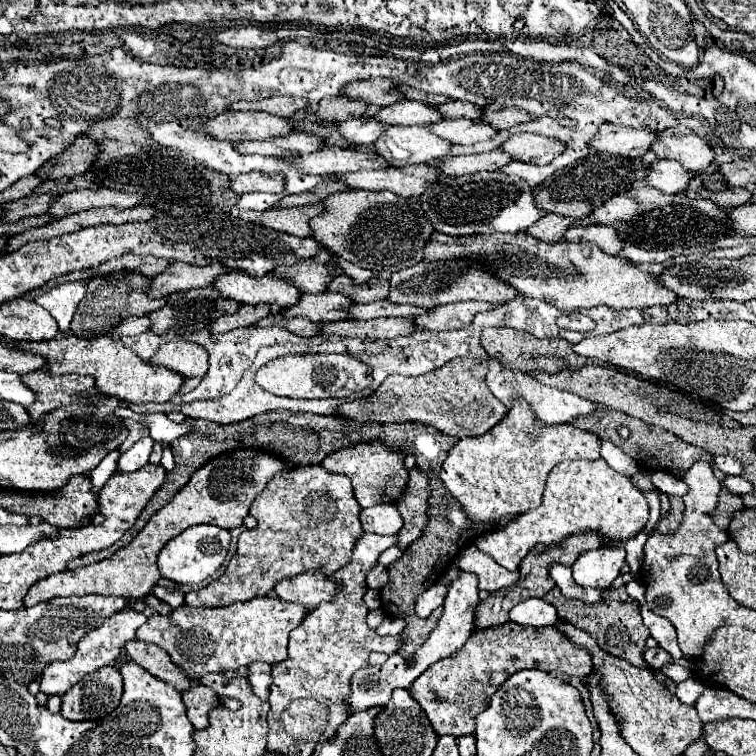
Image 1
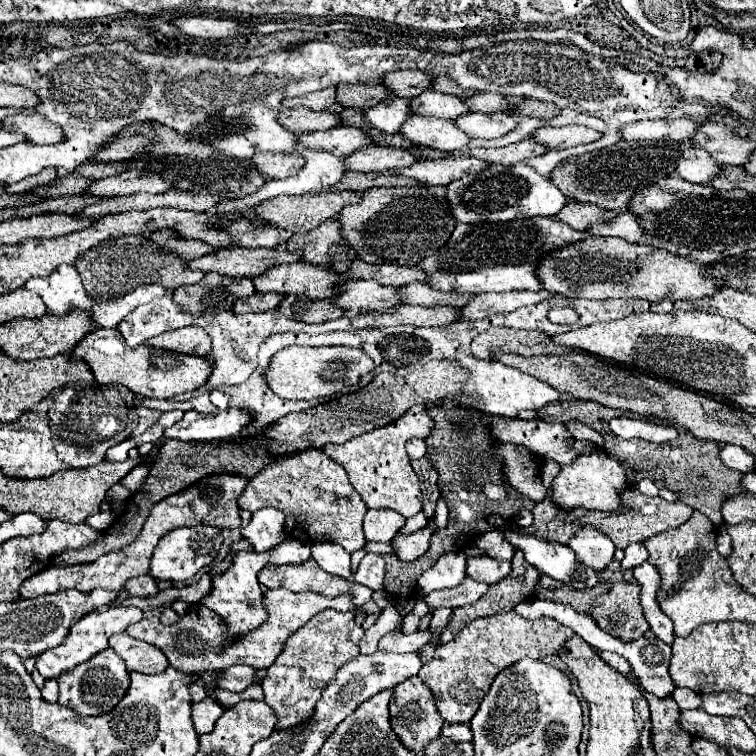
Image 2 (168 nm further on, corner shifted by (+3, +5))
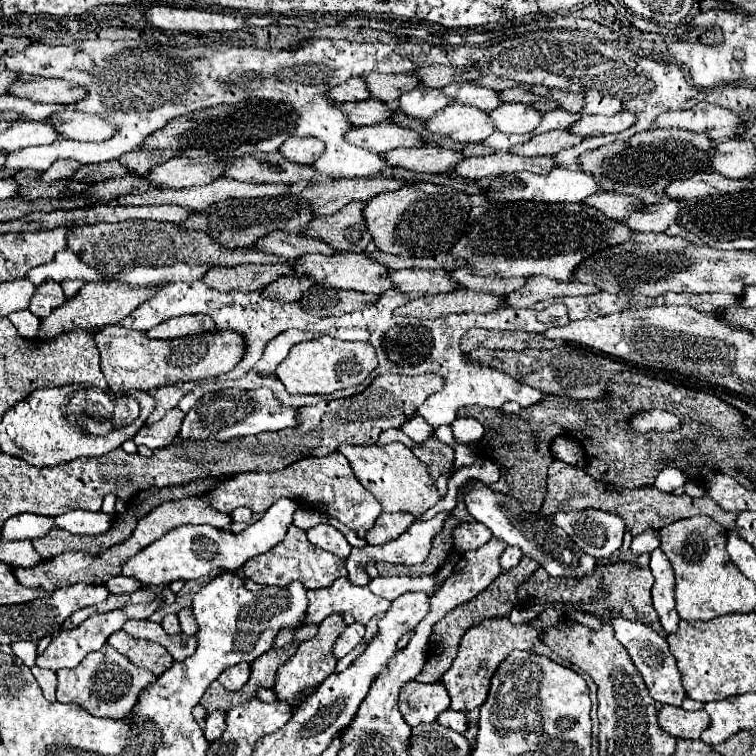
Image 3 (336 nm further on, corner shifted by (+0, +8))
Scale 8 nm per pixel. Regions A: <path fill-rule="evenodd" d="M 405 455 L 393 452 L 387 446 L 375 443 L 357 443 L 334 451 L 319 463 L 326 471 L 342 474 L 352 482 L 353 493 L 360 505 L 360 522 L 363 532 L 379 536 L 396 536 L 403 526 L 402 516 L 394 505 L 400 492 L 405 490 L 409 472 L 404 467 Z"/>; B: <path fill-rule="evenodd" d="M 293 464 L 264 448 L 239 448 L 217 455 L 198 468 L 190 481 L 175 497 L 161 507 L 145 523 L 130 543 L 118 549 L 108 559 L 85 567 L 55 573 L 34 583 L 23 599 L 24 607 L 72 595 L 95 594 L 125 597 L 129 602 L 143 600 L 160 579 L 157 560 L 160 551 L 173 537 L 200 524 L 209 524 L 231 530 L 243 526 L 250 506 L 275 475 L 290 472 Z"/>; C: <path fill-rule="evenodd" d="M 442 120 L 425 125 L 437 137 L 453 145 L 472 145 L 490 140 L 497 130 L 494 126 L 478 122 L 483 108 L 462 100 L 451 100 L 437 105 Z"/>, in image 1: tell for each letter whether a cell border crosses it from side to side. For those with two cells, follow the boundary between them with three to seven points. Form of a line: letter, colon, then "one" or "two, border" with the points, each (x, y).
A: two, border (393, 503), (379, 502), (361, 509)
B: one
C: two, border (442, 118), (452, 119), (461, 117), (476, 120)

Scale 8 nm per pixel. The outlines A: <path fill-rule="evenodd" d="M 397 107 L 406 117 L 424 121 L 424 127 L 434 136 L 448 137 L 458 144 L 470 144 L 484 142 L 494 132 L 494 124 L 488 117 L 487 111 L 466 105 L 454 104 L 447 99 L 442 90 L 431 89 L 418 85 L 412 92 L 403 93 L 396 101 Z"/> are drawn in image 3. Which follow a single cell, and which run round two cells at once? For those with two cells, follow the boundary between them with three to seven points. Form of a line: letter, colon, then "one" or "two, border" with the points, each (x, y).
A: two, border (452, 103), (437, 110), (423, 120)

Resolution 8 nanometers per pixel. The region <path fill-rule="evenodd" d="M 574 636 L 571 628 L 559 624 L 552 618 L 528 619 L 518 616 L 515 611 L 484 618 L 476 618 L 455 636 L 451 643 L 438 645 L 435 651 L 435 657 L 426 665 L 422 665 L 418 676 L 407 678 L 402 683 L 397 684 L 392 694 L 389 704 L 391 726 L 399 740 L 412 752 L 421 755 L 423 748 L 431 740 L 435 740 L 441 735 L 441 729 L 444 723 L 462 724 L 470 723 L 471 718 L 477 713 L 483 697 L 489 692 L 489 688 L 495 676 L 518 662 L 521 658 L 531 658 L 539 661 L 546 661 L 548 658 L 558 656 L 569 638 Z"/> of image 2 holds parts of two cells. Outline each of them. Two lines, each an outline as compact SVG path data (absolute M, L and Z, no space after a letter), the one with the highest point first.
M515 611L476 618L455 636L451 643L438 645L435 657L422 665L418 677L436 698L436 708L444 723L470 723L495 676L521 658L546 661L558 656L569 638L571 628L552 618L528 619Z
M418 676L407 678L397 684L389 704L391 726L399 740L412 752L421 755L423 748L431 740L441 735L444 720L436 708L436 698L433 691L424 684Z

